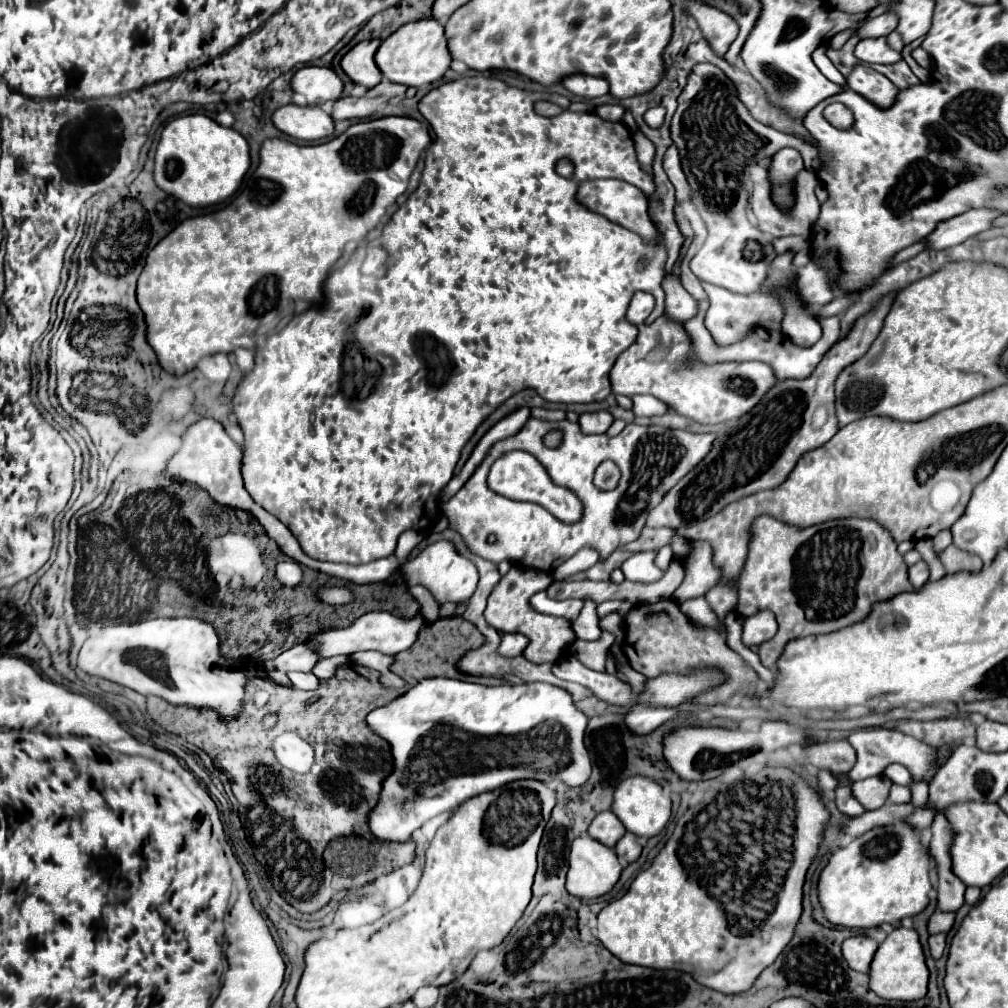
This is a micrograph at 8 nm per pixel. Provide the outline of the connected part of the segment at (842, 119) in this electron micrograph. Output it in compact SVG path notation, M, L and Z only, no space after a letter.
M841 103L830 104L825 108L823 115L829 123L841 130L850 128L854 122L852 112Z

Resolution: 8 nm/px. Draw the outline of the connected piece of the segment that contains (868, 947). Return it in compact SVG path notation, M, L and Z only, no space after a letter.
M851 936L843 942L843 958L849 968L857 972L869 972L869 964L877 950L877 942L869 936Z

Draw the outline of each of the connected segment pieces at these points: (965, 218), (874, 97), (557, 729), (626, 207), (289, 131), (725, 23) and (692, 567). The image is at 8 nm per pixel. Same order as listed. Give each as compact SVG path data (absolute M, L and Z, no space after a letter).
M975 208L967 210L965 214L959 214L955 218L949 218L947 222L941 222L935 228L935 234L931 234L927 242L929 248L947 248L957 246L973 236L977 236L983 230L989 230L993 226L993 220L999 216L999 210L991 208Z
M869 64L855 66L847 78L847 86L881 110L891 108L897 102L899 94L899 88L887 76L869 68Z
M425 678L423 682L419 682L415 688L407 690L401 698L393 700L387 706L375 708L369 716L367 716L367 724L383 738L387 738L387 742L391 742L391 750L395 752L395 770L387 776L387 780L383 782L383 790L381 790L381 798L379 804L375 806L375 810L371 812L371 832L379 838L379 840L391 840L391 842L407 842L411 838L411 834L421 828L427 820L435 818L441 812L447 810L455 810L457 806L461 806L463 802L467 802L469 798L495 790L507 782L515 782L515 780L539 780L539 782L551 782L551 780L561 780L567 786L583 786L589 776L591 776L591 756L589 750L585 746L585 730L587 730L587 716L583 712L579 712L573 702L571 696L551 684L541 684L541 682L531 682L531 684L517 684L517 686L483 686L483 684L469 684L469 682L461 682L461 680L449 680L449 678Z
M585 180L577 188L577 202L601 216L607 216L611 222L621 224L623 228L641 234L641 238L647 242L657 238L655 224L651 222L649 212L647 212L645 194L639 188L635 188L623 180Z
M283 106L271 116L277 130L295 140L321 140L333 134L333 120L319 106Z
M699 2L689 4L689 14L697 20L709 46L719 56L723 56L729 50L735 36L739 34L739 26L735 26L735 20L731 16L723 14L721 10L713 10L709 6L699 6Z
M709 542L693 544L691 552L685 560L685 580L675 590L673 600L685 602L697 596L705 596L713 586L717 586L723 580L721 570L713 564L713 550Z

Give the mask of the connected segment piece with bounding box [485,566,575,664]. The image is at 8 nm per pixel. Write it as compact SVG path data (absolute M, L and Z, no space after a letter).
M511 566L511 570L501 578L495 590L489 596L485 618L497 632L521 632L529 638L529 646L525 648L523 656L535 664L555 662L563 650L575 640L571 624L563 618L539 614L529 606L529 596L537 590L545 590L553 582L551 574L541 570L527 570L523 566Z

